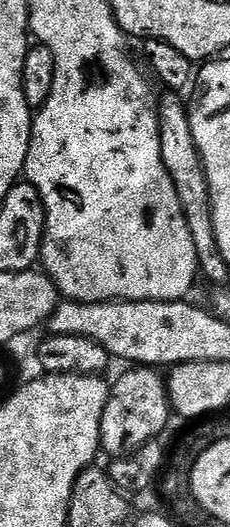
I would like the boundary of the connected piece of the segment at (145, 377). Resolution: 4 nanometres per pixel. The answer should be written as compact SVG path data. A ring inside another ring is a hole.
M133 367L124 379L110 386L110 398L100 423L100 449L103 454L107 453L107 458L134 453L144 443L163 436L161 433L172 418L172 406L167 378L158 373L161 372L154 367Z

